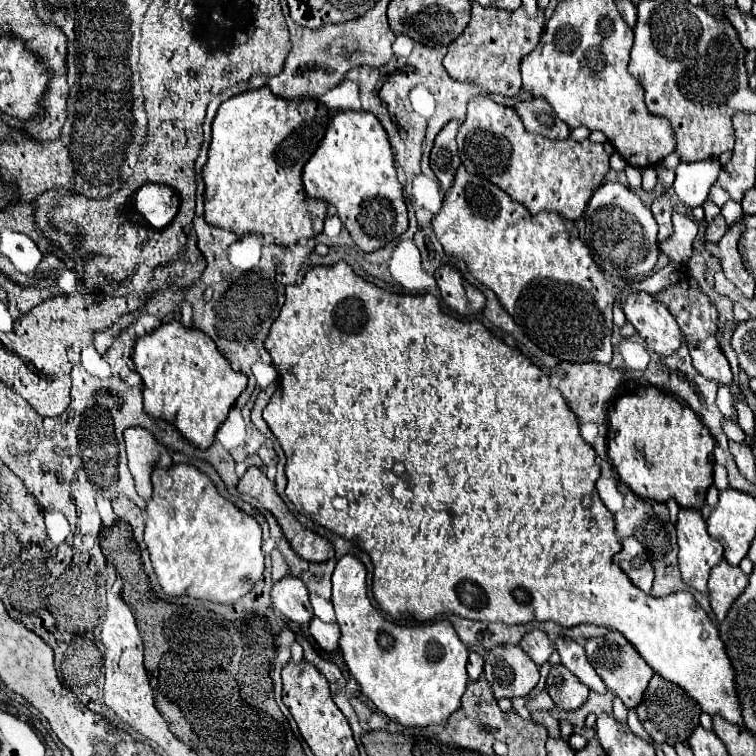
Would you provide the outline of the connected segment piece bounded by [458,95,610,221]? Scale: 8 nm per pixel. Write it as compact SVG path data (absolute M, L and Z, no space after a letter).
M488 95L470 99L466 119L458 131L458 149L466 171L494 181L514 201L526 205L530 213L548 211L570 221L580 219L594 187L602 183L610 169L604 145L572 139L554 141L528 133L514 109L498 105Z

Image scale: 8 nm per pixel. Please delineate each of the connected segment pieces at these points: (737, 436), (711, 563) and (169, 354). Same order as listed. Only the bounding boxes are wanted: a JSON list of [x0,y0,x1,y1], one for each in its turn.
[[722,417,744,443],[676,509,722,595],[132,321,248,449]]

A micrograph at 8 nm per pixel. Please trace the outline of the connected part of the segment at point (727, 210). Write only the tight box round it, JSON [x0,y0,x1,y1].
[722,201,742,225]

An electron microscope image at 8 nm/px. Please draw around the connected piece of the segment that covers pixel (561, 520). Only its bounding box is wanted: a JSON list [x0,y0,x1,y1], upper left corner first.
[264,261,744,727]

